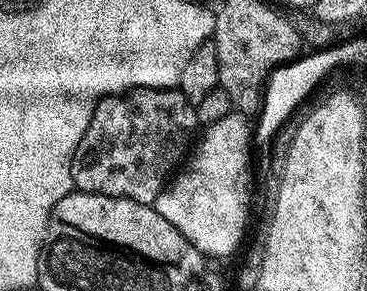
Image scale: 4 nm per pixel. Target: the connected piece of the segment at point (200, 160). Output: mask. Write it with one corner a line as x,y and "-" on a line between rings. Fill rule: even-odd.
233,111
226,114
222,119
218,119
218,123
207,126
207,128
199,134
198,140
195,142
190,156
183,162
182,168
165,184
154,206
158,211
158,215
162,215
162,219
166,219
166,223
174,223
174,227
178,227
178,231
182,231
182,235
186,235
186,239
190,239
190,243
194,243
194,247
199,253
204,254
205,257
220,256
225,259
231,258
231,253
239,247
240,240
244,237
244,228
246,228
247,225
249,228
250,225
250,171
248,175
248,160
252,157
252,149
254,150
254,129
250,123
248,126
248,121
249,118
247,116

